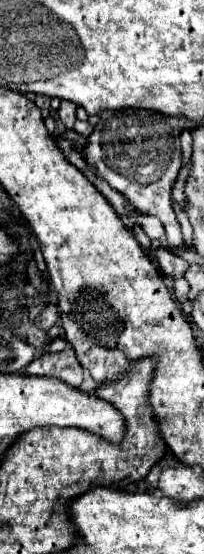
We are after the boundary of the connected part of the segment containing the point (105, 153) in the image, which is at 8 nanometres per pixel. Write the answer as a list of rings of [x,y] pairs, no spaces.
[[[150,110],[102,112],[84,148],[84,160],[96,168],[98,178],[124,194],[140,214],[162,220],[170,250],[176,252],[184,246],[182,230],[172,210],[172,184],[182,168],[178,118]]]

